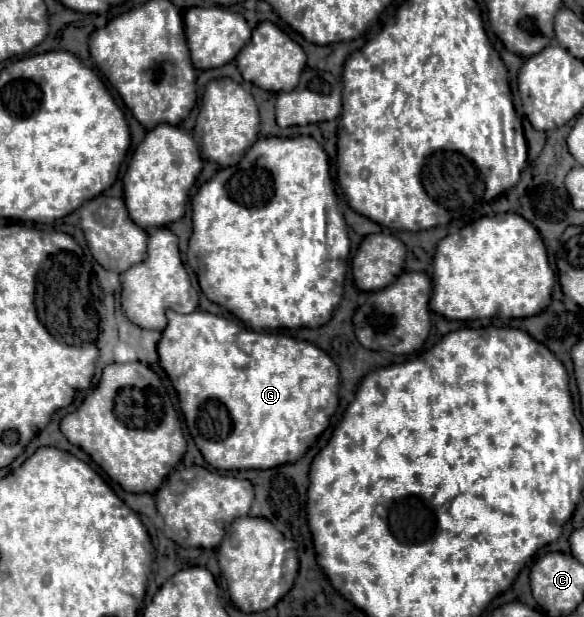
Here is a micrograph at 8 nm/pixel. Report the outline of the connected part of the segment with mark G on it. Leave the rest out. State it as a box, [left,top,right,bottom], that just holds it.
[157,310,340,470]

